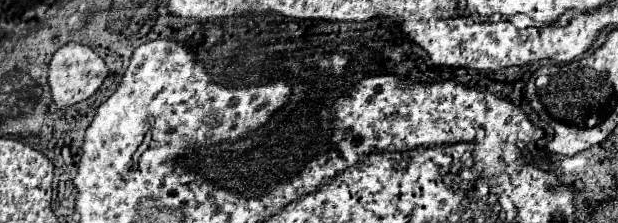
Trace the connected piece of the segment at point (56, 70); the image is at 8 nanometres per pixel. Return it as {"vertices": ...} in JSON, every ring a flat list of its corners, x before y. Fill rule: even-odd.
{"vertices":[[75,42,65,44,53,54,53,60,49,64,49,90,51,90,53,104,57,108,69,108,77,102,91,98,97,92,97,88,103,84,105,76,107,76,105,62,89,46,75,44]]}

